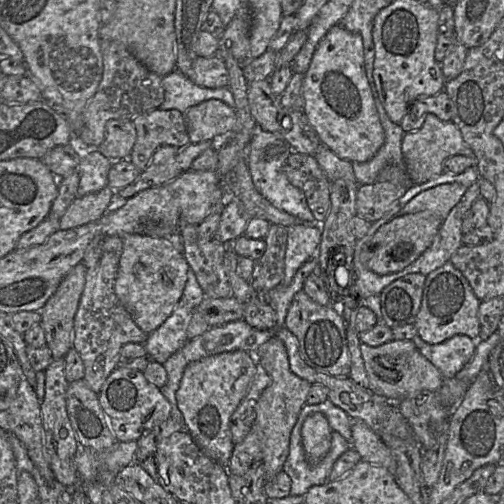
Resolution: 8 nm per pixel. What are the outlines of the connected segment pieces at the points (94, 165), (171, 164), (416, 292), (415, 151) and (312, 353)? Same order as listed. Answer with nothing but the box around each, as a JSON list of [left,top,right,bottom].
[[77,149,111,197],[114,141,211,199],[380,273,426,328],[401,114,474,184],[285,289,350,377]]

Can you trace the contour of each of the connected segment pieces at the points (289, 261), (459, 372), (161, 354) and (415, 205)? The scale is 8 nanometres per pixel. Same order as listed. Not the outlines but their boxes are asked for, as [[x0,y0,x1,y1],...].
[[281,222,322,285],[412,331,499,384],[144,268,205,364],[395,183,467,220]]

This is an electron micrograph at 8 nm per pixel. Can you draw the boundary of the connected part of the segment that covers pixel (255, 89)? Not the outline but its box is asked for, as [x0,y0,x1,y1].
[248,79,285,134]

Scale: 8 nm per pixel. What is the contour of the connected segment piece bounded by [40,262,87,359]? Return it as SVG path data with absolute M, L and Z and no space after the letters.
M82 262L75 265L40 311L40 323L53 359L65 357L73 347L74 318L84 290L86 272Z

